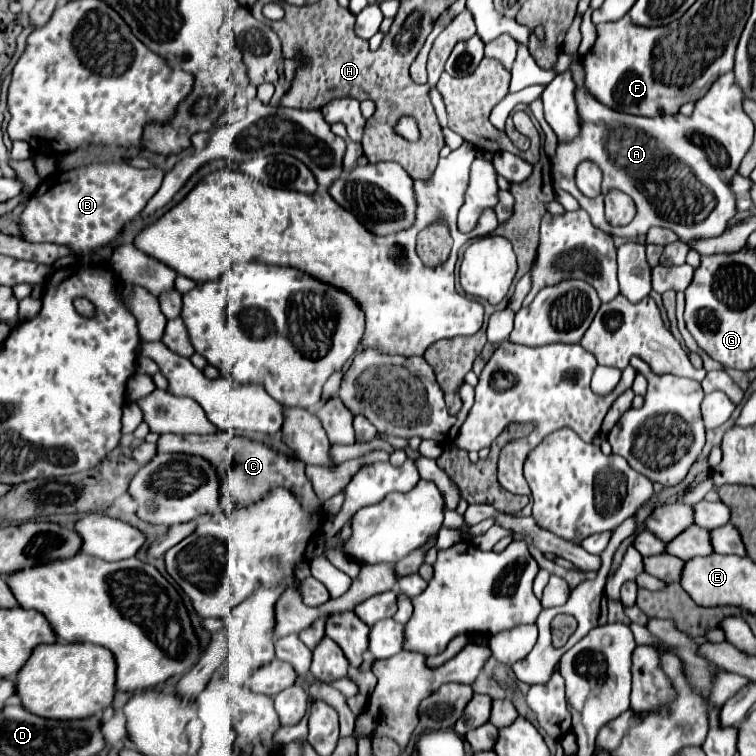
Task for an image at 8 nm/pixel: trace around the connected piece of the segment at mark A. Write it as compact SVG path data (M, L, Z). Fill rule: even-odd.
M559 54L559 60L555 64L557 72L565 72L567 68L573 70L573 78L577 82L577 104L579 104L579 114L581 114L581 134L573 142L561 142L557 148L557 154L551 162L551 172L553 172L553 186L569 192L573 198L579 200L581 208L591 216L593 226L605 230L607 234L613 236L623 236L623 238L635 238L641 234L647 234L651 226L661 226L673 230L679 240L683 242L693 242L701 238L717 238L717 234L725 232L727 222L735 216L737 212L737 202L735 194L731 190L731 178L737 174L739 164L747 150L753 144L753 132L755 126L749 120L749 116L743 110L743 94L741 86L737 86L733 72L723 74L711 90L695 102L695 110L691 116L675 114L675 116L657 116L657 118L643 118L643 116L631 116L623 112L615 112L607 106L601 106L599 100L595 100L591 94L583 90L583 70L573 62L577 60L579 54ZM583 160L595 162L603 170L603 194L599 198L585 198L575 184L575 171ZM611 188L619 188L625 194L629 194L635 204L637 204L637 214L627 226L611 226L605 222L603 214L603 198Z

